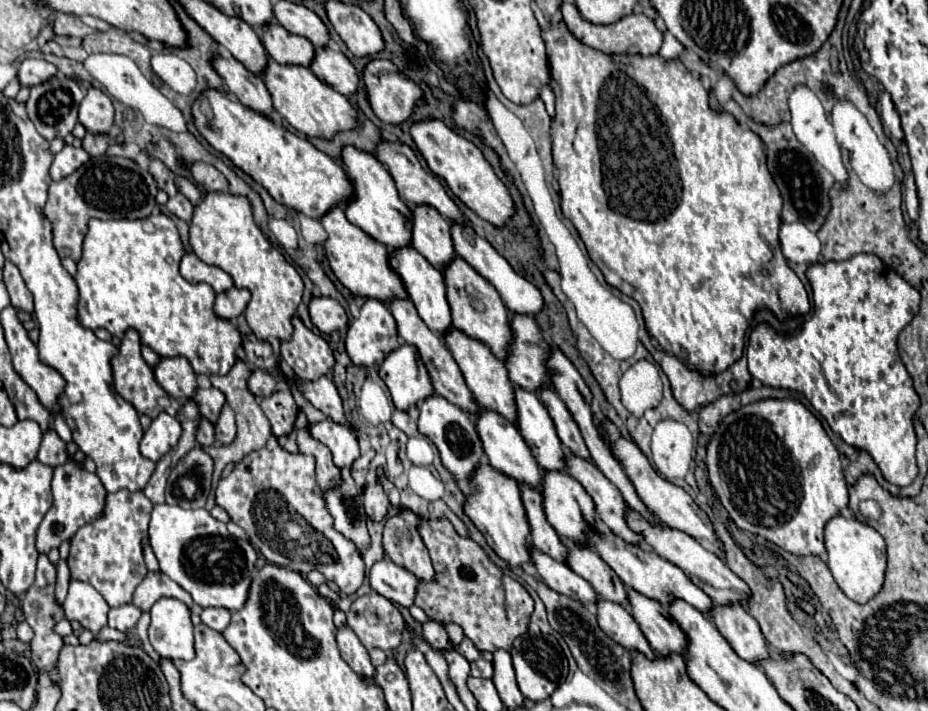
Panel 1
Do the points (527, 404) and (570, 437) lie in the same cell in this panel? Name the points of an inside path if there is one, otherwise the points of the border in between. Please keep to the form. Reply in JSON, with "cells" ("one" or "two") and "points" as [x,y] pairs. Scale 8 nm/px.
{"cells":"two","points":[[538,393],[541,403],[546,407],[547,413],[555,424],[562,448],[566,451]]}

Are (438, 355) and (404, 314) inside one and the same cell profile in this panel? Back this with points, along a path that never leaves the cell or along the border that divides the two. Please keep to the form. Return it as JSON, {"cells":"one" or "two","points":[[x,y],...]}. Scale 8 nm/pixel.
{"cells":"one","points":[[428,336],[403,315]]}

